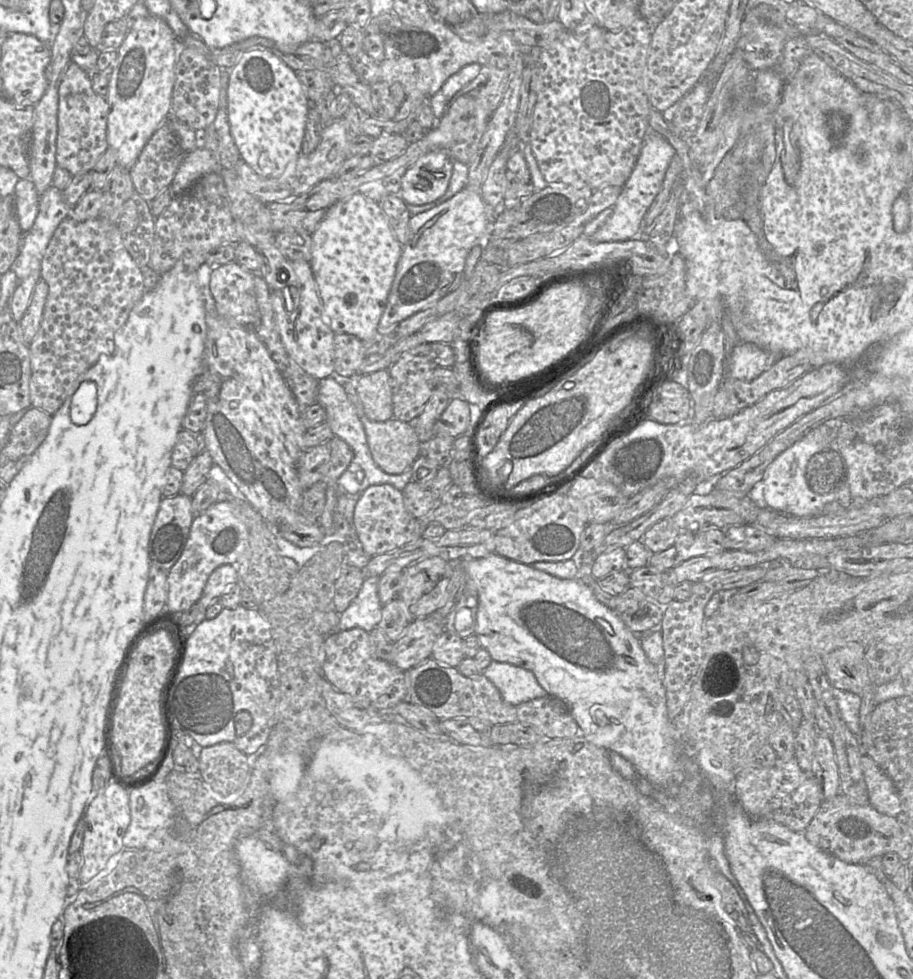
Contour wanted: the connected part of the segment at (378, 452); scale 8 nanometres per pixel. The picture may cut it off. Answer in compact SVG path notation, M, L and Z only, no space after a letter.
M354 379L341 380L341 384L363 424L368 446L376 465L387 474L401 474L408 466L412 466L416 458L422 453L422 445L413 425L397 419L390 419L385 422L375 422L368 419L357 396Z

